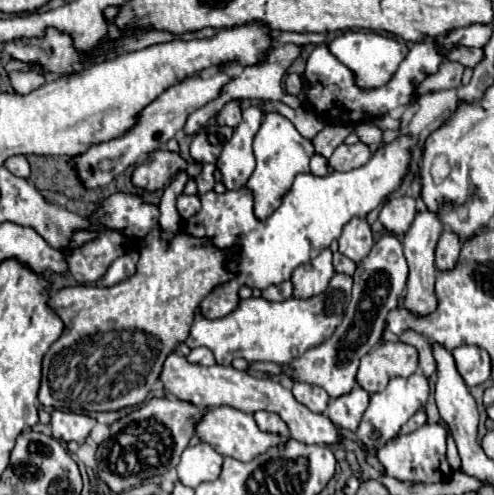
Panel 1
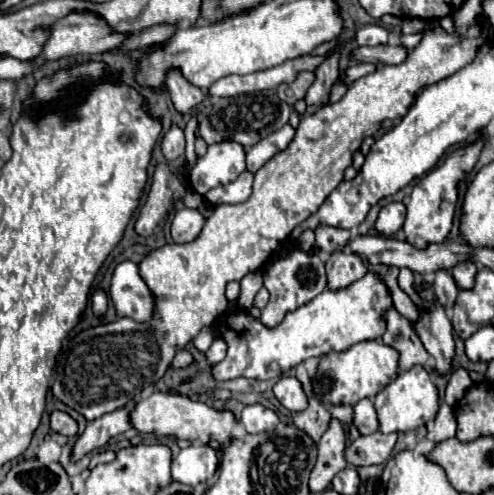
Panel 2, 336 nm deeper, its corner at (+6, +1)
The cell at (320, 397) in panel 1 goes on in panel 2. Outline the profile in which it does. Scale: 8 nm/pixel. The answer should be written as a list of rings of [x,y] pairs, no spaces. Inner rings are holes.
[[[282,377],[276,385],[274,385],[274,395],[276,399],[292,413],[304,411],[308,407],[308,399],[306,393],[302,389],[302,383],[296,377]]]

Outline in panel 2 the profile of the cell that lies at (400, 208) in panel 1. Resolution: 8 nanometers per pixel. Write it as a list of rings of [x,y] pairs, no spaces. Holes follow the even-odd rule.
[[[388,203],[380,209],[378,219],[376,219],[376,231],[384,237],[392,237],[396,235],[402,225],[404,225],[404,215],[406,215],[406,207],[404,203]]]

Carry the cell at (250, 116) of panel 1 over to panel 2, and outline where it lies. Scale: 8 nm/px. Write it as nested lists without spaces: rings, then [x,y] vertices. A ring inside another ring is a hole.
[[[222,141],[210,145],[204,159],[198,159],[188,175],[188,187],[200,195],[206,191],[232,183],[244,169],[244,147],[236,141]]]

